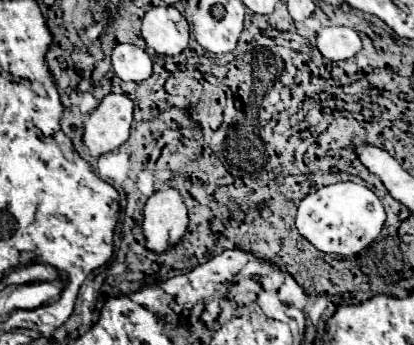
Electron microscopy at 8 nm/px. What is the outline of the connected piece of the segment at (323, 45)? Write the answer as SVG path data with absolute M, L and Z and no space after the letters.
M324 27L316 37L318 51L332 61L352 59L360 49L362 41L358 33L350 27Z

